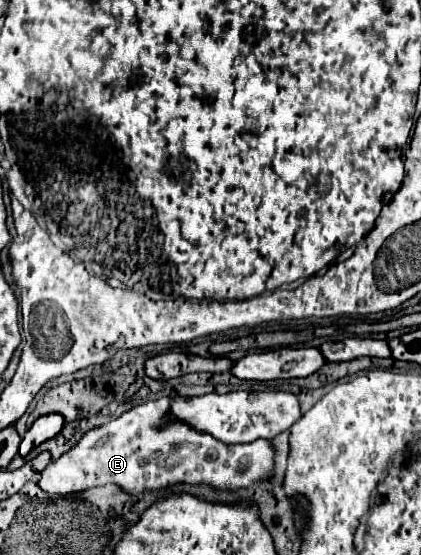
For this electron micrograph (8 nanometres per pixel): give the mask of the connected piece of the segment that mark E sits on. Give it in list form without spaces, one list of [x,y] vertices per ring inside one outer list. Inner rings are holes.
[[[162,397],[136,405],[118,419],[86,431],[72,451],[66,451],[40,473],[40,487],[48,493],[68,495],[92,487],[116,485],[128,495],[144,495],[178,485],[182,481],[194,485],[206,483],[218,491],[236,493],[250,485],[272,479],[276,457],[272,441],[258,439],[254,443],[226,445],[218,443],[218,439],[212,435],[194,431],[182,423],[166,423],[166,411],[170,411],[172,401],[174,397]],[[102,435],[108,435],[110,441],[98,447],[96,443]],[[174,447],[180,447],[180,451],[170,451]]]

